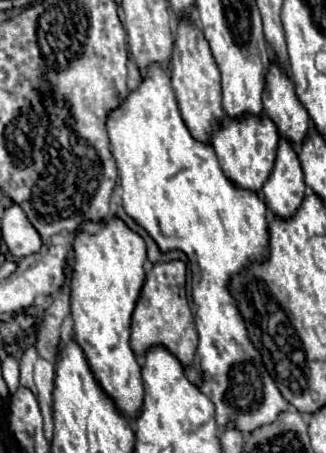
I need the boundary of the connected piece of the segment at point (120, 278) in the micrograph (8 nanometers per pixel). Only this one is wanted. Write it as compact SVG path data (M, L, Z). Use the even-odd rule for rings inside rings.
M119 217L105 219L105 221L83 221L77 229L75 241L73 241L73 253L75 253L75 265L71 275L71 317L75 323L75 341L85 351L85 357L113 401L121 405L121 413L127 417L137 417L137 409L141 409L141 397L143 397L143 385L141 385L141 367L137 363L137 357L129 345L129 321L133 313L133 305L137 303L137 293L141 291L141 285L145 281L145 241L141 235L131 231Z

